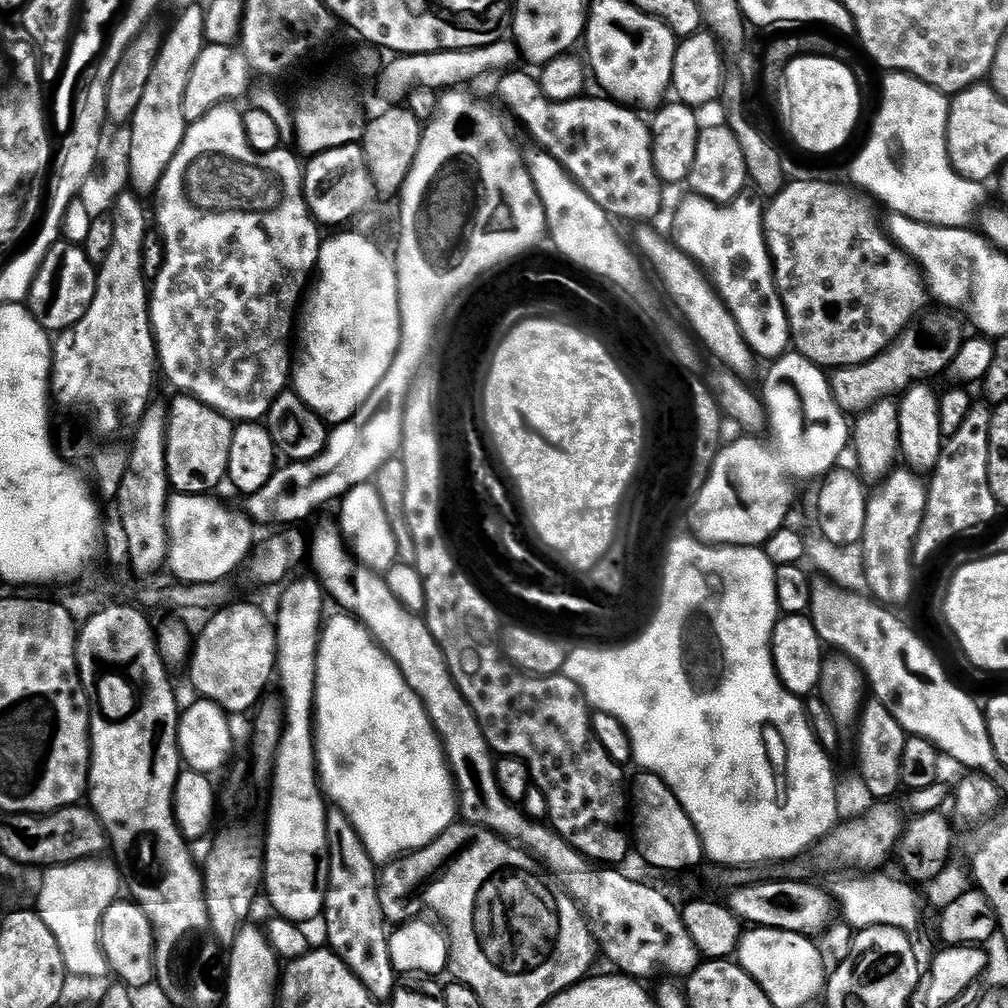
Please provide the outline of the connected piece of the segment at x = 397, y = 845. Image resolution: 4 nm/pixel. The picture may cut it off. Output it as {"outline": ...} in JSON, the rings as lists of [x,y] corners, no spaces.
{"outline":[[[347,614],[329,615],[320,633],[320,649],[318,650],[318,662],[316,663],[316,710],[314,713],[314,731],[316,733],[316,763],[318,765],[318,775],[322,785],[322,791],[333,805],[339,806],[350,818],[354,830],[364,837],[364,845],[370,854],[370,858],[375,860],[377,865],[383,866],[399,861],[410,852],[416,852],[419,848],[430,846],[458,820],[458,801],[456,799],[456,782],[452,779],[452,770],[448,766],[448,761],[444,754],[444,746],[440,742],[440,735],[434,730],[432,720],[428,712],[424,709],[424,704],[410,690],[406,678],[398,670],[398,666],[384,651],[381,650],[374,637],[368,633],[367,628],[354,616]]]}

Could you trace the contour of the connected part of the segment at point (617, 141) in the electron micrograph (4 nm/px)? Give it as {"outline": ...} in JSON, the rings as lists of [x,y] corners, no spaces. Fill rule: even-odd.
{"outline":[[[509,70],[499,77],[498,100],[520,119],[521,126],[536,139],[533,141],[551,154],[609,216],[617,221],[654,219],[664,204],[666,188],[654,170],[649,125],[643,124],[631,107],[611,98],[566,102],[546,98],[539,79],[520,71]]]}

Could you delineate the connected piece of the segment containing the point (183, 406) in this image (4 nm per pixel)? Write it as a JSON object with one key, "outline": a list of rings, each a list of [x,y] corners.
{"outline":[[[187,394],[175,397],[173,404],[167,405],[168,429],[166,430],[166,470],[168,483],[177,493],[185,496],[202,496],[212,494],[216,487],[225,483],[230,462],[230,442],[232,441],[233,421],[227,416],[195,400]]]}

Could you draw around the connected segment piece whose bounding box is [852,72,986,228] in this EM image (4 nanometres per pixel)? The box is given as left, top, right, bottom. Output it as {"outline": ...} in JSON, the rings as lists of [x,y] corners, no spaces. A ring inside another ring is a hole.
{"outline":[[[888,72],[885,77],[884,85],[880,88],[880,109],[876,112],[872,133],[869,134],[864,149],[852,160],[853,182],[858,187],[865,188],[870,195],[877,196],[889,208],[889,213],[939,228],[965,227],[969,223],[967,220],[972,207],[974,212],[977,206],[985,203],[986,188],[983,183],[976,183],[956,172],[951,165],[947,150],[949,97],[905,72]]]}

